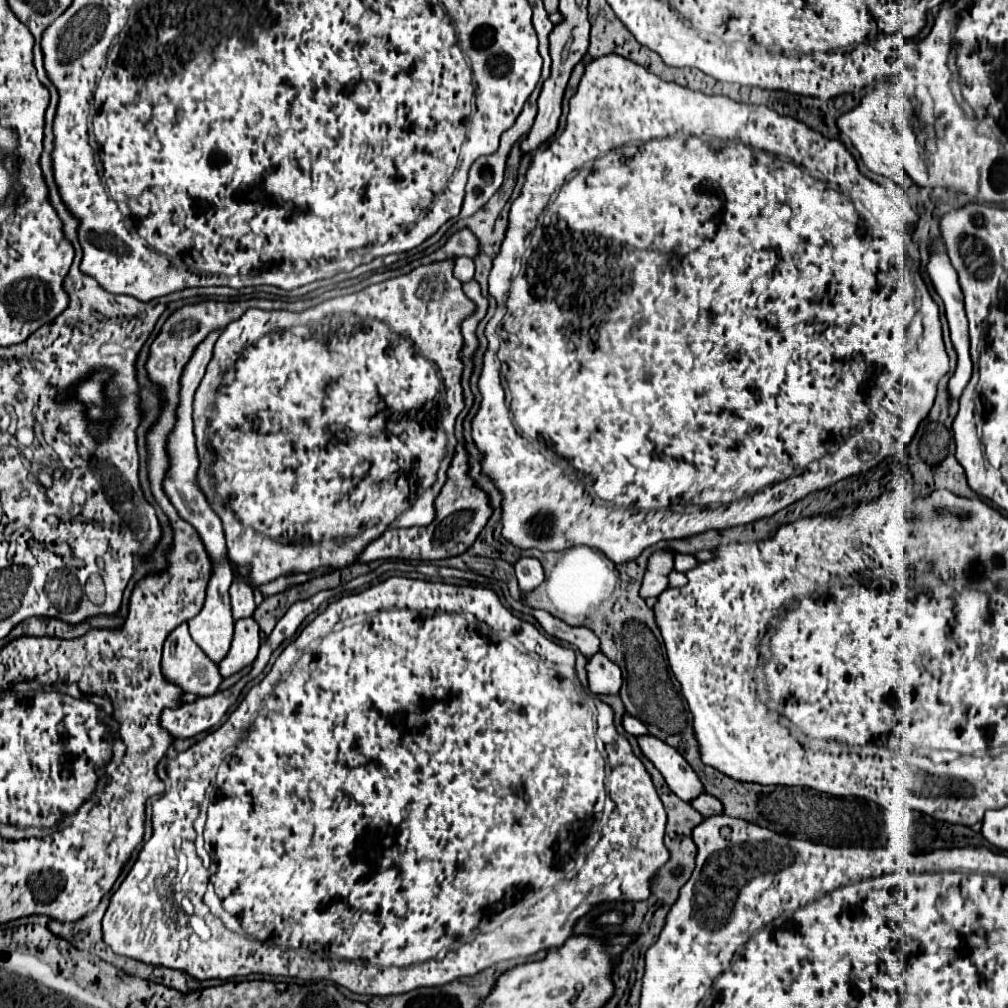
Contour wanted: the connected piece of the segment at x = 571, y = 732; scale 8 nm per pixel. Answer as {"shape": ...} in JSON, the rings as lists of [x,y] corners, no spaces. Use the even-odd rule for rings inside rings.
{"shape":[[[390,576],[390,578],[386,578],[386,580],[384,580],[384,582],[378,582],[378,584],[374,584],[374,585],[372,585],[372,586],[368,586],[368,587],[367,587],[367,588],[366,588],[366,590],[364,590],[364,592],[358,592],[358,594],[350,594],[350,596],[342,596],[342,598],[340,598],[340,600],[336,600],[336,602],[332,602],[332,604],[330,604],[330,606],[328,606],[328,607],[327,607],[327,609],[326,609],[326,610],[325,610],[325,611],[324,611],[324,614],[319,614],[319,615],[318,615],[318,616],[317,616],[317,617],[316,617],[316,618],[315,618],[315,619],[314,619],[314,620],[313,620],[313,621],[312,621],[312,622],[311,622],[311,623],[309,623],[309,624],[308,624],[308,625],[307,625],[307,626],[306,626],[306,627],[305,627],[305,628],[304,628],[304,632],[302,632],[302,634],[300,634],[300,636],[298,636],[298,638],[296,638],[296,639],[294,639],[294,640],[292,640],[292,641],[291,641],[291,642],[290,642],[290,643],[289,643],[289,644],[288,644],[288,646],[286,646],[286,648],[284,648],[284,650],[283,650],[283,651],[282,651],[282,653],[281,653],[281,654],[280,654],[280,655],[279,655],[279,657],[278,657],[278,658],[277,658],[277,660],[276,660],[276,661],[275,661],[275,663],[274,663],[274,665],[273,665],[273,667],[272,667],[272,670],[271,670],[271,671],[270,671],[270,672],[269,672],[269,673],[268,673],[268,675],[266,675],[266,677],[265,677],[265,678],[264,678],[264,680],[263,680],[263,681],[262,681],[262,682],[260,682],[260,683],[259,683],[259,684],[257,684],[257,685],[254,685],[254,686],[253,686],[253,687],[252,687],[252,688],[251,688],[251,689],[250,689],[250,690],[249,690],[249,692],[248,692],[248,693],[247,693],[247,694],[246,694],[246,695],[245,695],[245,697],[244,697],[244,698],[243,698],[243,700],[242,700],[242,702],[240,702],[240,706],[238,706],[238,708],[236,708],[236,710],[234,710],[234,712],[232,712],[232,714],[230,714],[230,716],[228,716],[228,720],[226,720],[226,722],[224,722],[224,724],[222,724],[222,726],[220,726],[220,728],[216,728],[216,730],[212,730],[212,732],[210,732],[210,734],[208,734],[208,736],[204,736],[204,738],[202,738],[202,740],[200,740],[200,742],[196,742],[196,744],[194,744],[194,746],[190,746],[190,748],[188,748],[188,750],[186,750],[186,752],[180,752],[180,754],[178,754],[178,756],[176,756],[176,758],[174,758],[174,760],[170,760],[170,762],[168,762],[168,778],[170,778],[170,788],[166,788],[166,791],[165,791],[165,793],[164,793],[164,794],[163,794],[163,796],[162,796],[162,798],[160,798],[160,799],[158,799],[158,800],[156,800],[156,801],[155,801],[155,802],[154,802],[154,803],[153,803],[153,811],[152,811],[152,827],[153,827],[153,834],[152,834],[152,837],[151,837],[151,838],[150,838],[150,840],[148,840],[148,841],[147,841],[147,842],[146,842],[146,843],[145,843],[145,844],[144,844],[144,845],[143,845],[143,847],[142,847],[142,849],[141,849],[141,851],[140,851],[140,853],[139,853],[139,855],[138,855],[138,860],[136,860],[136,862],[134,862],[134,866],[132,866],[132,870],[130,870],[130,872],[128,872],[128,876],[126,876],[126,880],[124,880],[124,882],[122,882],[122,884],[120,884],[120,888],[118,888],[118,890],[116,890],[116,892],[114,892],[114,894],[112,894],[112,900],[110,900],[110,906],[108,906],[108,910],[106,910],[106,914],[104,914],[104,920],[102,920],[102,932],[104,932],[104,942],[106,942],[106,944],[108,944],[108,946],[110,946],[110,948],[112,948],[112,950],[114,950],[114,952],[116,952],[116,954],[120,954],[120,956],[128,956],[128,958],[134,958],[134,960],[140,960],[140,962],[144,962],[144,964],[154,964],[154,966],[166,966],[166,968],[176,968],[176,970],[184,970],[184,972],[188,972],[188,974],[190,974],[190,976],[194,976],[194,978],[198,978],[198,980],[208,980],[208,978],[220,978],[220,980],[228,980],[228,978],[236,978],[236,976],[248,976],[248,974],[252,974],[252,972],[254,972],[254,974],[256,974],[256,972],[258,972],[258,974],[272,974],[272,976],[290,976],[290,978],[302,978],[302,980],[316,980],[316,978],[324,978],[324,980],[332,980],[332,982],[336,982],[336,984],[340,984],[340,986],[344,986],[344,988],[348,988],[348,990],[352,990],[352,992],[356,992],[356,994],[374,994],[374,996],[392,996],[392,994],[404,994],[404,992],[410,992],[410,990],[414,990],[414,988],[422,988],[422,986],[442,986],[442,984],[448,984],[448,982],[452,982],[452,980],[456,980],[456,978],[462,978],[462,976],[474,976],[474,974],[478,974],[478,972],[482,972],[482,970],[486,970],[486,968],[490,968],[490,966],[492,966],[492,964],[498,964],[498,962],[502,962],[502,960],[512,960],[512,958],[518,958],[518,956],[522,956],[522,958],[526,958],[526,956],[532,956],[532,954],[536,954],[536,952],[538,952],[538,950],[550,950],[550,948],[554,948],[554,946],[562,946],[562,944],[564,944],[564,942],[566,942],[566,938],[568,938],[568,936],[570,936],[570,934],[572,934],[572,930],[574,930],[574,926],[576,926],[576,922],[578,922],[578,920],[580,920],[580,918],[582,918],[582,916],[586,916],[586,914],[588,914],[588,912],[590,912],[590,910],[592,910],[592,908],[594,908],[594,906],[598,906],[598,904],[602,904],[602,902],[642,902],[642,900],[648,900],[648,898],[650,898],[650,894],[652,894],[652,878],[654,878],[654,874],[656,874],[656,870],[660,870],[660,866],[662,866],[662,864],[666,864],[666,862],[668,862],[668,858],[670,858],[670,852],[668,852],[668,850],[666,850],[666,846],[664,846],[664,826],[666,826],[666,812],[664,812],[664,806],[662,806],[662,802],[660,802],[660,798],[658,798],[658,794],[656,794],[656,788],[654,788],[654,784],[652,784],[652,780],[650,780],[650,774],[648,774],[648,772],[646,772],[646,768],[644,768],[644,764],[642,764],[642,762],[640,762],[640,760],[638,760],[638,758],[636,758],[636,756],[634,756],[634,752],[632,752],[632,748],[630,748],[630,744],[628,744],[628,740],[626,740],[626,738],[624,738],[624,736],[620,736],[620,734],[618,734],[618,732],[616,732],[616,726],[614,726],[614,718],[612,718],[612,708],[610,708],[610,706],[608,706],[608,704],[604,704],[604,702],[602,702],[602,701],[600,701],[600,700],[599,700],[599,699],[598,699],[598,698],[597,698],[597,697],[596,697],[596,696],[591,696],[591,694],[589,694],[589,693],[588,693],[588,692],[587,692],[587,691],[586,691],[586,690],[585,690],[585,689],[583,689],[583,687],[582,687],[582,685],[581,685],[581,683],[580,683],[580,681],[579,681],[579,679],[578,679],[578,677],[577,677],[577,673],[576,673],[576,672],[575,672],[575,662],[576,662],[576,655],[575,655],[575,652],[572,652],[572,650],[570,650],[570,648],[562,648],[562,646],[560,646],[560,644],[556,644],[556,642],[552,642],[552,640],[550,640],[550,638],[546,638],[546,636],[544,636],[544,634],[540,634],[540,632],[538,632],[538,630],[536,630],[536,626],[532,626],[532,624],[530,624],[530,622],[524,622],[524,620],[520,620],[520,618],[516,618],[516,616],[514,616],[514,614],[512,614],[512,612],[510,612],[510,610],[506,610],[506,608],[504,608],[504,606],[502,606],[502,602],[500,602],[500,600],[498,600],[498,596],[496,596],[496,592],[494,592],[494,590],[490,590],[490,588],[486,588],[486,587],[480,587],[480,586],[475,586],[475,587],[474,587],[474,586],[454,586],[454,584],[444,584],[444,582],[426,582],[426,580],[414,580],[414,578],[404,578],[404,576]],[[595,700],[596,700],[596,710],[598,710],[598,718],[596,718],[596,721],[597,721],[597,736],[598,736],[598,738],[599,738],[599,739],[600,739],[600,740],[601,740],[601,741],[602,741],[602,742],[603,742],[603,743],[604,743],[604,746],[605,746],[605,749],[606,749],[606,760],[608,760],[608,762],[609,762],[609,765],[610,765],[610,768],[612,768],[612,770],[610,770],[610,771],[606,771],[606,770],[604,770],[604,768],[606,768],[606,760],[604,760],[604,756],[602,756],[602,754],[600,754],[600,752],[598,752],[598,748],[596,748],[596,740],[594,740],[594,720],[593,720],[593,717],[592,717],[592,715],[593,715],[593,711],[594,711],[594,710],[593,710],[593,707],[595,707],[595,706],[594,706],[594,704],[595,704]],[[604,776],[606,776],[606,778],[605,778],[605,787],[606,787],[606,790],[607,790],[607,791],[608,791],[608,794],[609,794],[609,796],[610,796],[610,798],[612,798],[612,802],[614,802],[614,803],[615,803],[615,809],[614,809],[614,811],[613,811],[613,812],[612,812],[612,813],[611,813],[611,815],[610,815],[610,820],[608,820],[608,824],[606,824],[606,826],[604,826],[604,828],[602,828],[602,838],[600,838],[600,840],[598,840],[598,844],[596,844],[596,846],[594,846],[594,844],[592,844],[592,848],[590,848],[590,834],[592,834],[592,832],[590,832],[590,830],[592,830],[592,828],[594,828],[594,824],[592,824],[592,822],[594,822],[594,820],[598,820],[598,818],[600,818],[600,816],[602,816],[602,808],[604,808],[604,796],[606,796],[606,790],[604,790]],[[195,821],[206,821],[206,823],[205,823],[205,824],[206,824],[206,828],[204,828],[204,840],[206,840],[206,846],[208,846],[208,848],[210,848],[210,856],[212,856],[212,870],[211,870],[211,869],[205,869],[205,868],[202,868],[202,860],[201,860],[201,859],[200,859],[200,858],[199,858],[199,857],[198,857],[198,855],[197,855],[197,853],[196,853],[196,847],[195,847],[195,838],[196,838],[196,830],[195,830],[195,828],[194,828],[194,823],[195,823]],[[211,874],[212,874],[212,884],[214,884],[214,888],[216,888],[216,894],[218,894],[218,898],[220,898],[220,900],[222,900],[222,906],[224,906],[224,910],[228,910],[228,912],[230,912],[230,914],[232,914],[232,916],[236,916],[236,918],[238,918],[238,922],[240,922],[240,926],[242,926],[242,930],[244,930],[244,932],[246,932],[246,936],[236,936],[236,934],[234,934],[234,932],[230,932],[230,930],[228,930],[228,928],[226,928],[226,926],[224,926],[224,922],[222,922],[222,920],[220,920],[220,918],[216,918],[216,916],[212,916],[212,914],[210,914],[210,910],[209,910],[209,907],[208,907],[208,906],[206,906],[206,904],[204,904],[204,900],[202,900],[202,898],[204,898],[204,892],[206,892],[206,888],[207,888],[207,884],[208,884],[208,882],[209,882],[209,878],[210,878],[210,876],[211,876]],[[192,914],[196,914],[196,916],[200,916],[200,918],[202,918],[202,920],[204,920],[204,922],[206,922],[206,926],[208,926],[208,930],[210,930],[210,938],[202,938],[202,940],[200,940],[200,938],[198,938],[198,934],[194,934],[194,928],[192,928],[192,926],[190,926],[190,916],[192,916]]]}

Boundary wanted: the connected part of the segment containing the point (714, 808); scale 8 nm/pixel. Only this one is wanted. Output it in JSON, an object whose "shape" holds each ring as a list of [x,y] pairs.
{"shape":[[[700,794],[698,798],[694,798],[694,802],[690,802],[702,816],[712,816],[712,814],[720,814],[722,812],[722,804],[718,798],[710,796],[710,794]]]}

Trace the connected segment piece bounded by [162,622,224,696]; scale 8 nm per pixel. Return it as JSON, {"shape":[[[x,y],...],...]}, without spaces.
{"shape":[[[180,624],[176,626],[166,642],[164,642],[164,656],[162,656],[162,672],[164,676],[178,684],[182,690],[186,692],[192,692],[192,694],[198,694],[198,696],[210,696],[218,690],[218,686],[222,684],[222,676],[220,676],[220,670],[218,670],[218,664],[210,662],[210,658],[206,658],[206,654],[200,650],[198,644],[192,642],[190,638],[190,632],[188,632],[188,624]]]}

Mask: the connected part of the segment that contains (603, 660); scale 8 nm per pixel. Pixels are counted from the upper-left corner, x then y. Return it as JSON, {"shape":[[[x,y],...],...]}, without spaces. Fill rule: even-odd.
{"shape":[[[602,652],[594,654],[594,658],[588,658],[586,672],[588,672],[590,690],[594,694],[618,694],[622,686],[622,672]]]}

